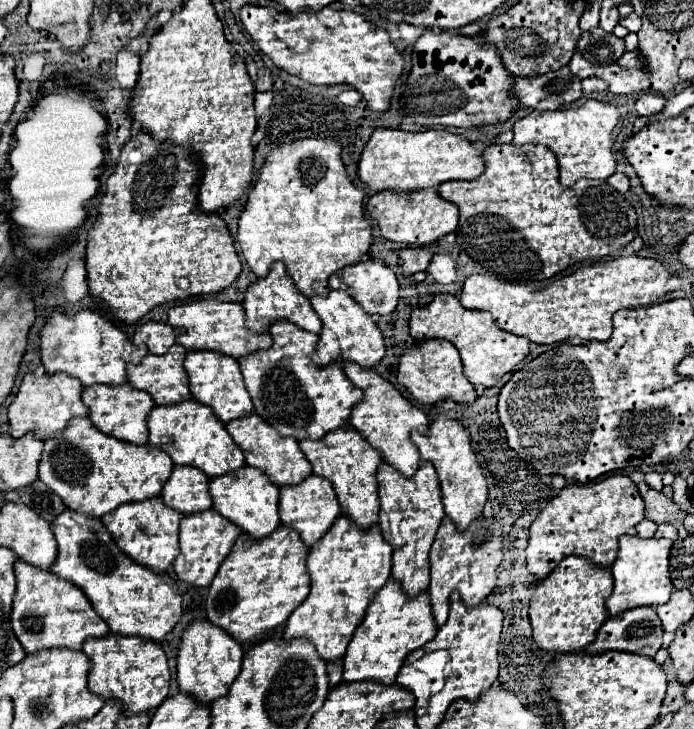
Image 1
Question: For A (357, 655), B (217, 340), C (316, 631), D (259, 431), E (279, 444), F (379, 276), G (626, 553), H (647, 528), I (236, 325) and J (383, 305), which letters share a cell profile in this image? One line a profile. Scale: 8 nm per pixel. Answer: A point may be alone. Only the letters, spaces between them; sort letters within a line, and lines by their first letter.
A
B I
C
D E
F J
G
H

